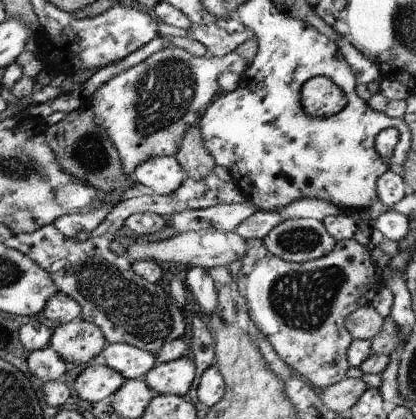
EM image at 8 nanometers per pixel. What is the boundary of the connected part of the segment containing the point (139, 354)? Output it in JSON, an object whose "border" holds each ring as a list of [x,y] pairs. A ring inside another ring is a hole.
{"border":[[[124,343],[107,344],[103,351],[103,359],[105,366],[120,372],[127,381],[143,378],[157,365],[154,353]]]}

